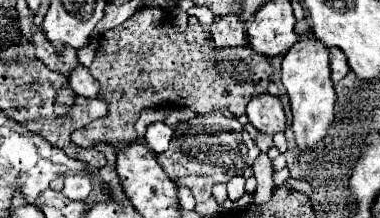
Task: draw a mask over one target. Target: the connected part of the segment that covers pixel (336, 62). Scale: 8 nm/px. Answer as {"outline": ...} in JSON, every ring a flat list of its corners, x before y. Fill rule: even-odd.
{"outline":[[331,48,329,52,331,52,331,78,333,78,333,82,339,82,349,72,349,64,347,64,341,48]]}

